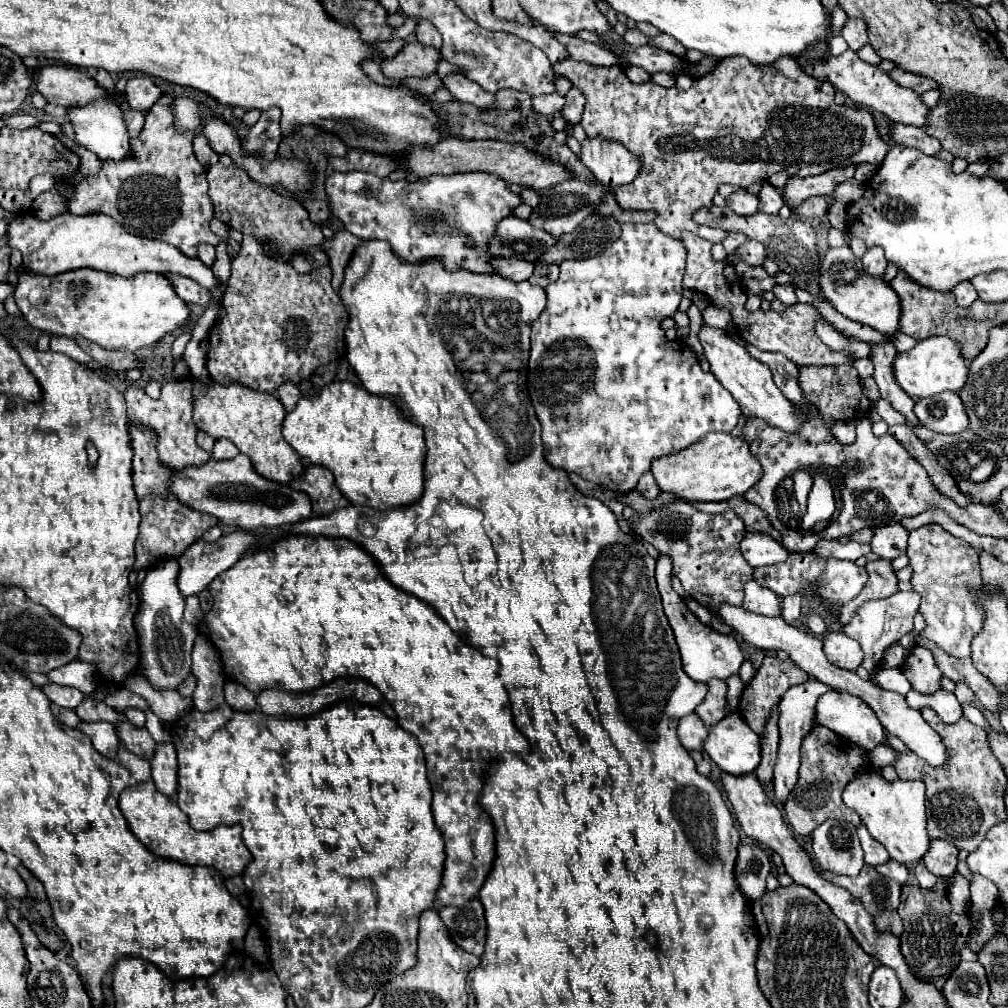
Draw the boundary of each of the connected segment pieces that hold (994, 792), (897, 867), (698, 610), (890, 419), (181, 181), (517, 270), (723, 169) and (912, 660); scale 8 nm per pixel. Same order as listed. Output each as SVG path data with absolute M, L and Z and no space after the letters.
M923 708L921 714L927 724L941 734L951 760L941 768L933 768L913 752L907 752L899 754L895 770L901 780L921 780L927 786L929 836L947 840L957 848L973 852L981 844L985 832L999 820L1007 818L1003 804L1003 790L1007 780L1005 772L987 746L987 734L979 726L971 724L967 718L961 718L957 724L945 724L931 708Z
M889 860L889 862L885 862L885 864L879 864L875 870L877 870L879 874L883 874L883 876L889 876L889 878L901 882L901 884L905 884L907 878L909 878L907 868L905 868L903 864L895 862L895 860Z
M687 598L685 600L687 602L687 608L691 608L691 612L703 622L703 624L707 624L707 626L711 626L711 612L707 610L707 608L703 608L699 602L695 602L693 598Z
M883 398L875 400L875 402L871 404L871 410L873 410L877 416L881 416L889 426L893 426L893 424L903 424L903 422L905 422L905 416L901 416L899 412L895 412L893 406L891 406L887 400L883 400Z
M163 94L147 112L141 136L131 140L135 158L119 164L103 162L97 176L81 180L75 188L69 200L69 212L107 214L135 236L169 242L185 256L197 258L197 246L201 242L217 246L221 240L209 230L213 204L207 194L205 166L201 166L193 154L193 134L175 132L169 106L171 96Z
M491 258L489 260L493 274L513 280L513 282L523 282L533 274L533 264L519 260L519 258Z
M733 56L721 60L709 74L695 78L689 90L679 90L677 86L663 88L651 82L635 84L627 78L621 66L595 68L595 64L577 62L573 58L553 64L553 72L555 76L567 78L585 94L587 102L581 126L587 132L587 138L603 136L607 140L619 140L619 144L627 146L627 150L635 152L641 160L639 176L631 186L615 190L619 206L627 210L655 210L659 228L667 236L675 236L675 240L681 240L681 232L685 230L695 232L709 242L721 242L727 236L725 230L701 226L691 220L697 208L711 206L717 186L721 184L749 186L753 182L763 182L777 172L803 178L839 166L857 166L861 162L879 166L889 152L889 144L879 134L869 110L837 106L833 102L835 88L829 82L819 82L813 76L807 76L793 58L783 58L775 62L775 66L757 68L743 56Z
M915 644L909 650L909 656L905 660L905 664L901 666L903 674L907 676L907 680L911 682L913 690L919 694L935 694L941 690L941 670L935 664L933 652Z

